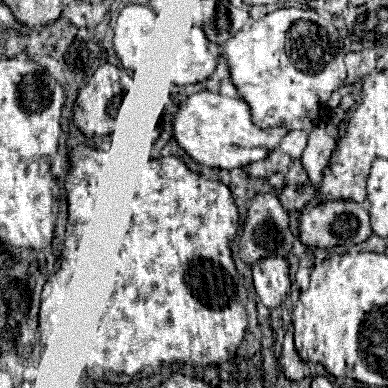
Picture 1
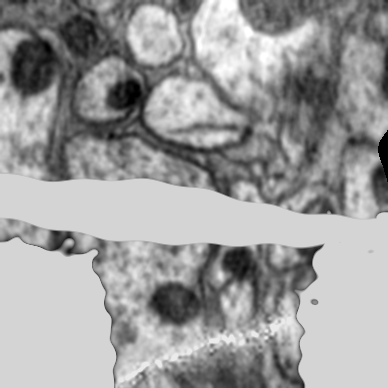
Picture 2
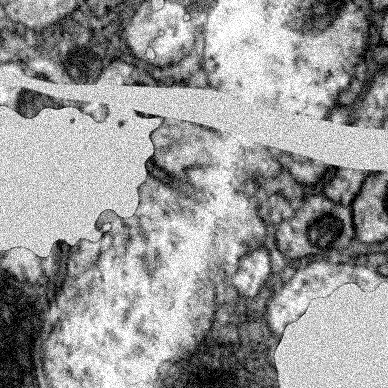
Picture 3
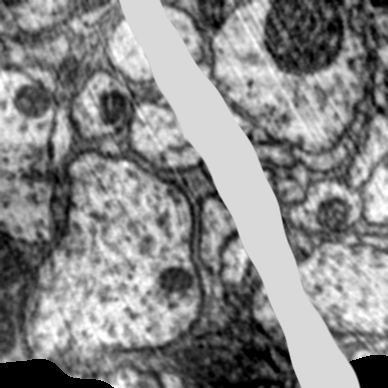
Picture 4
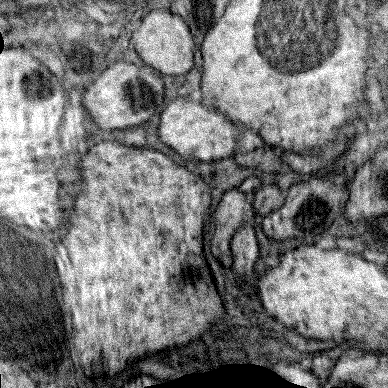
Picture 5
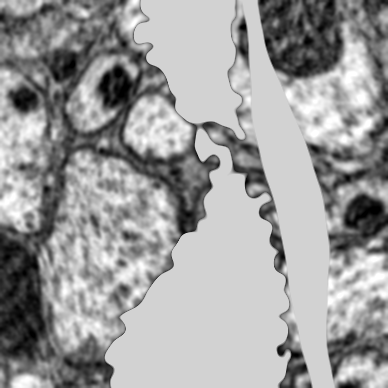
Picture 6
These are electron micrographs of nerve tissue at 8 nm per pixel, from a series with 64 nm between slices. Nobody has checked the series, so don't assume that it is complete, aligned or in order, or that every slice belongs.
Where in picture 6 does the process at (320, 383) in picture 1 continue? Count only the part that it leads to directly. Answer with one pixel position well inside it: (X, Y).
(304, 380)

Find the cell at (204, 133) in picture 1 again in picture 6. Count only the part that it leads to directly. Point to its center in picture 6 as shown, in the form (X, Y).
(157, 130)

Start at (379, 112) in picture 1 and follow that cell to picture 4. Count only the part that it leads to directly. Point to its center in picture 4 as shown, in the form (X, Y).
(387, 129)

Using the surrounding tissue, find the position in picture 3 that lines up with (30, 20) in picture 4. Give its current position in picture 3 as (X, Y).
(31, 12)

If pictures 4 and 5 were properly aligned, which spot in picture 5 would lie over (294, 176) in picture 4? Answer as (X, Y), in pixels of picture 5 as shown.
(278, 181)

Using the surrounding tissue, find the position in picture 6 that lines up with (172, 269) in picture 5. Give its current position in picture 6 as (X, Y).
(154, 271)

